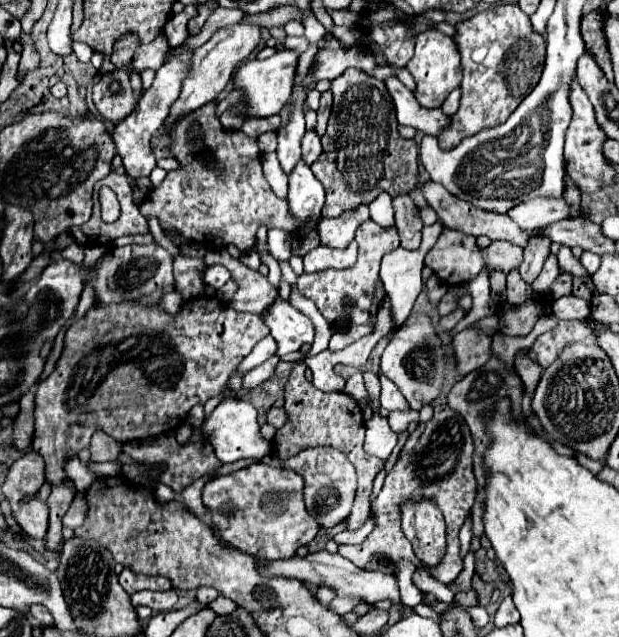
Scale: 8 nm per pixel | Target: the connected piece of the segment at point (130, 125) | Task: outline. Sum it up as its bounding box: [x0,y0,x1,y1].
[112,47,194,177]

